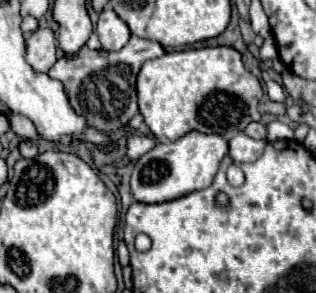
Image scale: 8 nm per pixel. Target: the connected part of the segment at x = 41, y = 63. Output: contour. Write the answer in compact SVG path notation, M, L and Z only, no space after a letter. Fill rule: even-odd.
M38 29L26 41L26 59L34 71L48 71L56 63L56 33L52 29Z

